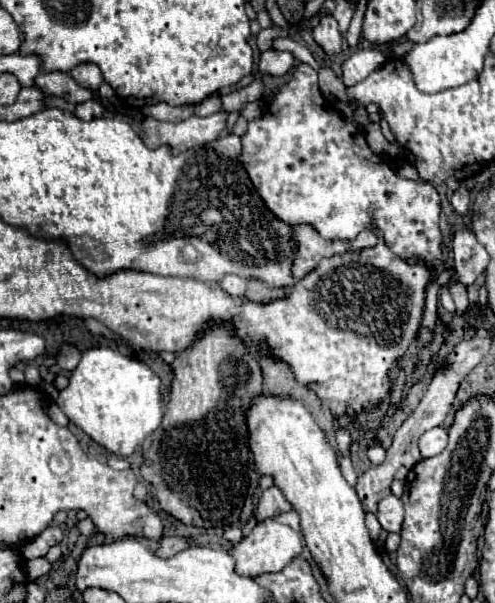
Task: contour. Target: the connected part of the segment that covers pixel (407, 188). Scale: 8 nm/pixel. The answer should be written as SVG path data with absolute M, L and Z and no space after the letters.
M300 63L298 69L294 69L292 79L270 93L266 113L260 119L248 121L238 161L244 165L256 193L270 213L288 225L308 223L314 225L324 239L350 239L366 227L372 229L374 219L376 227L384 233L386 245L398 257L410 259L418 255L426 261L428 269L434 269L442 261L438 229L440 197L436 189L430 183L402 179L396 171L392 171L384 157L372 153L364 135L360 135L346 119L340 119L336 109L324 101L318 87L318 73L310 65Z

